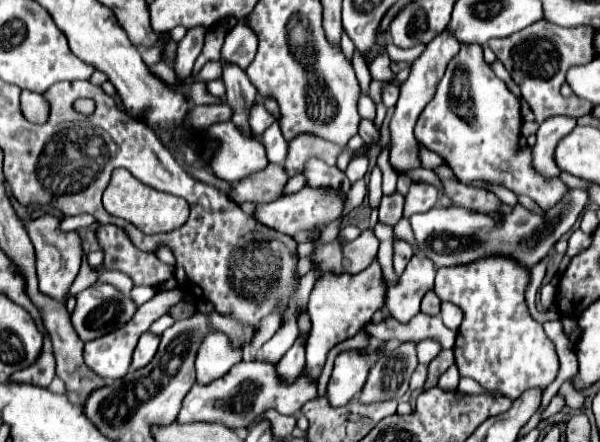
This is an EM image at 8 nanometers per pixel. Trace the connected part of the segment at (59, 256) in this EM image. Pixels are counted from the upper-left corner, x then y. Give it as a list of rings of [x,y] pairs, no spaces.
[[[41,215],[37,219],[25,219],[23,221],[25,231],[29,233],[31,243],[35,245],[35,255],[37,255],[37,277],[39,277],[39,289],[43,295],[53,297],[57,301],[65,301],[69,287],[73,285],[79,267],[81,267],[81,239],[75,231],[63,233],[59,231],[59,219],[53,215]]]

